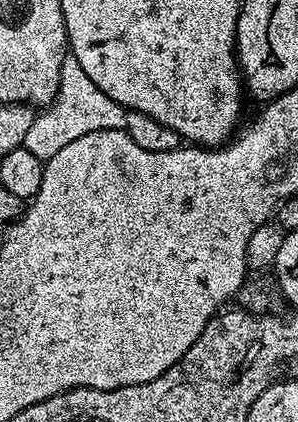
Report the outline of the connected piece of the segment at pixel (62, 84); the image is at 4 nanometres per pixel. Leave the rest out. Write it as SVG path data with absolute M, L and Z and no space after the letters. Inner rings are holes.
M68 53L61 65L61 76L54 101L48 104L44 113L36 114L34 123L29 125L29 130L25 133L23 147L39 160L47 162L58 150L65 148L69 142L85 136L86 133L105 129L124 130L127 118L129 115L126 108L105 96L105 93L86 76L85 69L81 68L77 59Z

